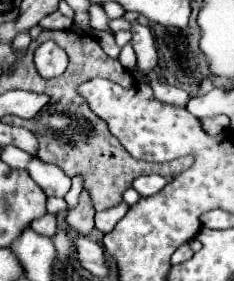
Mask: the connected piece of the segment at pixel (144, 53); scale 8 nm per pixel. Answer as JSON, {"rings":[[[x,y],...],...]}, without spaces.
{"rings":[[[132,22],[130,32],[132,32],[132,46],[134,46],[134,52],[138,56],[138,66],[146,74],[158,64],[158,54],[156,54],[152,32],[148,26],[140,26],[138,22]]]}

